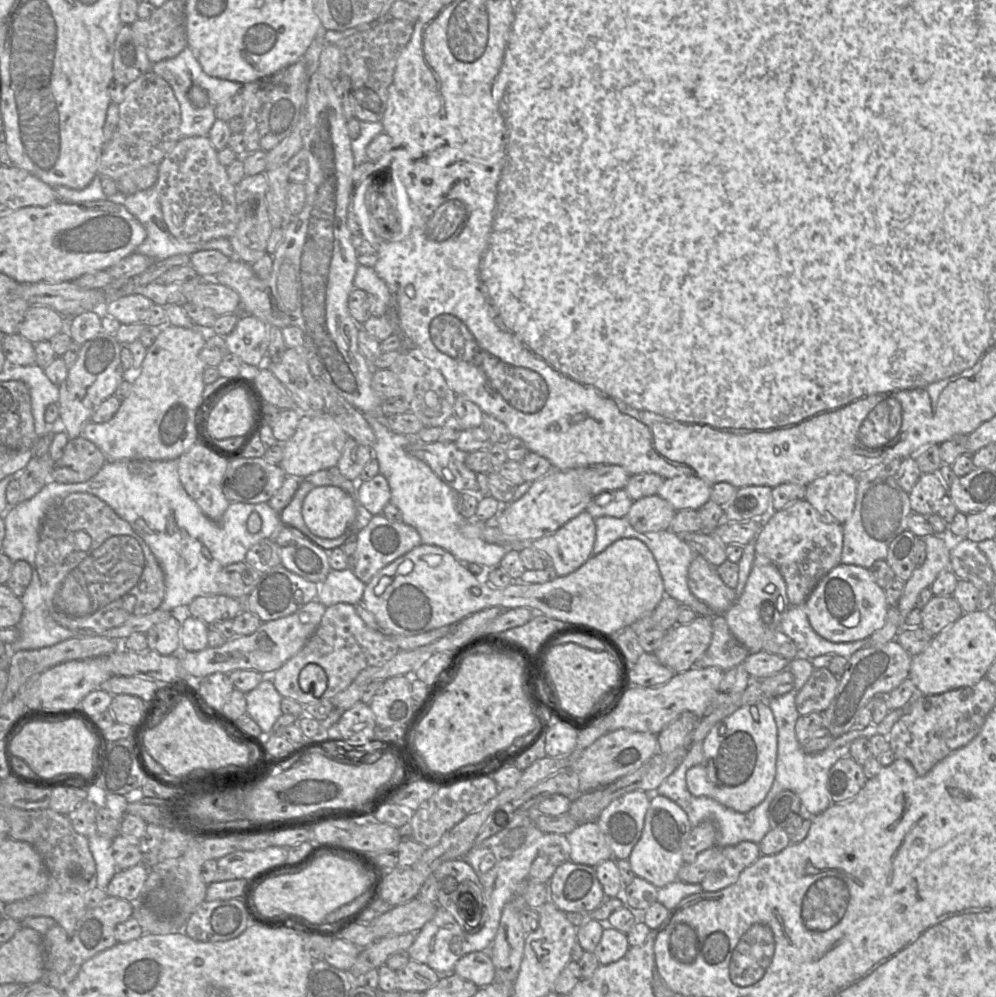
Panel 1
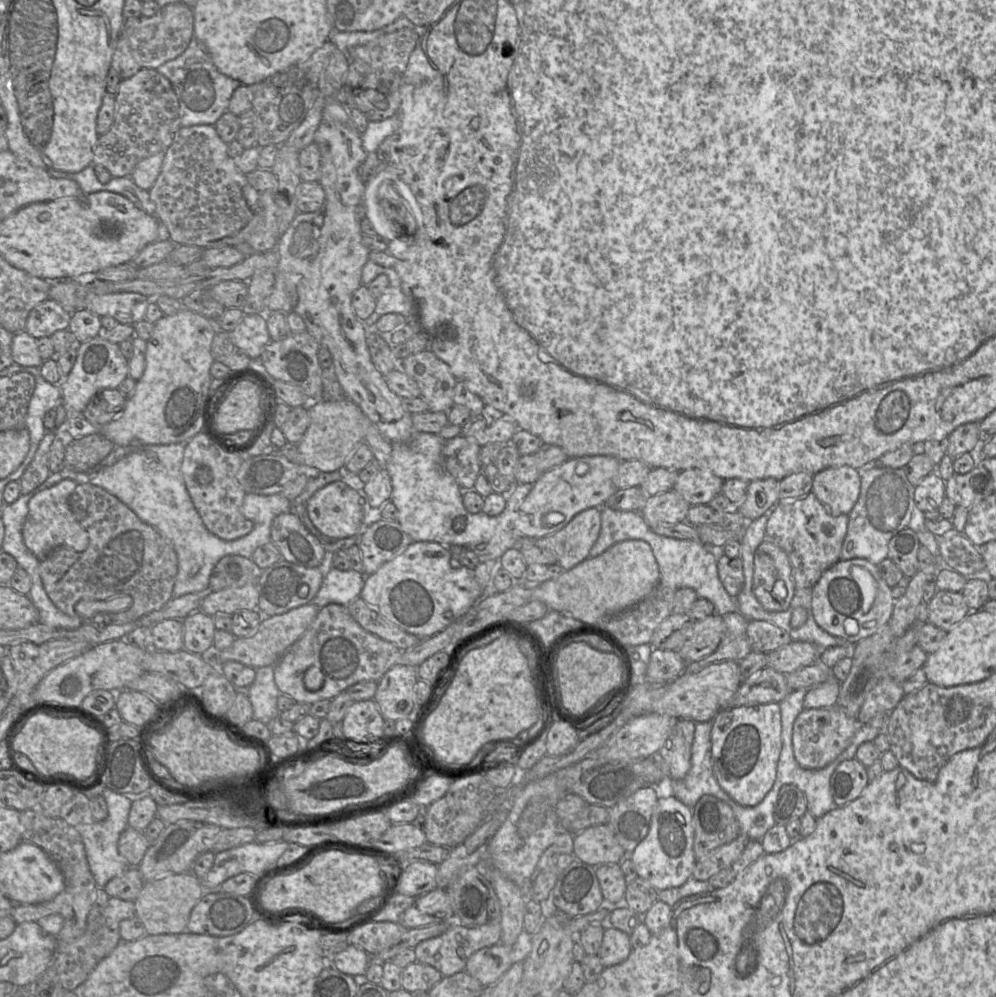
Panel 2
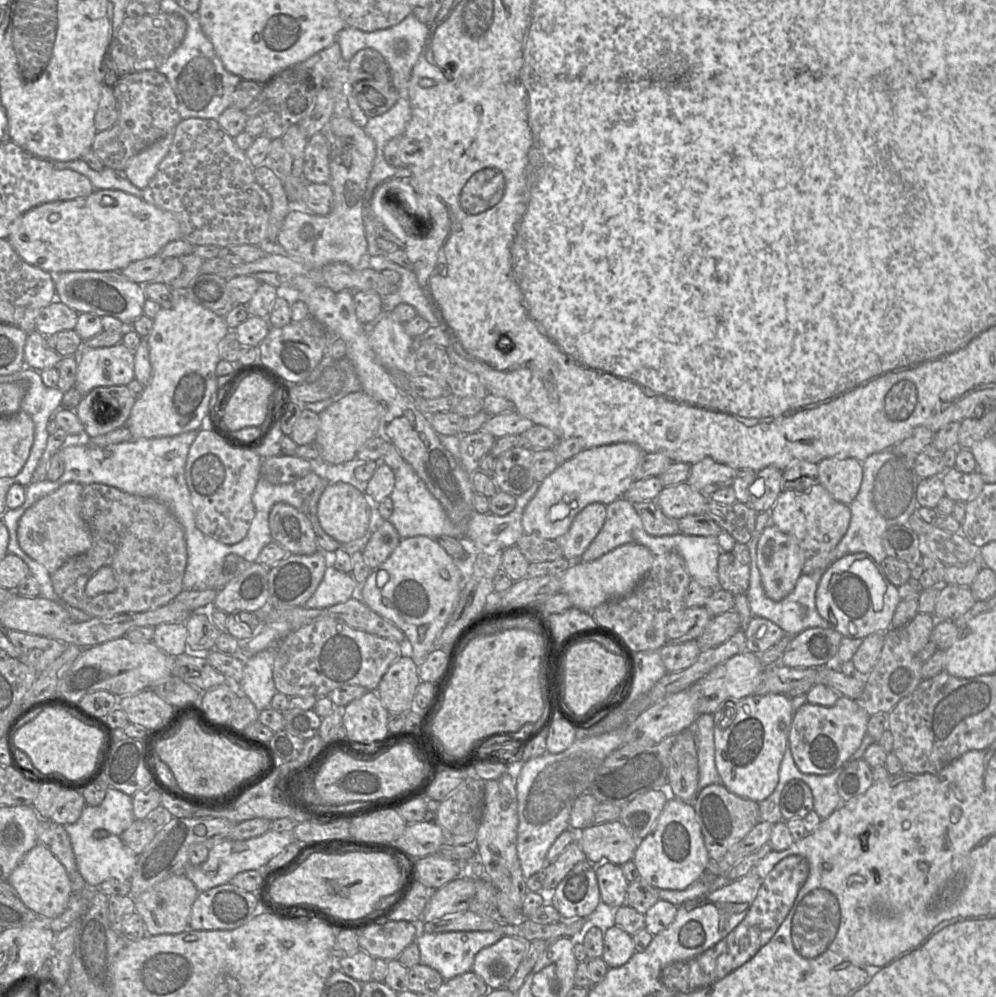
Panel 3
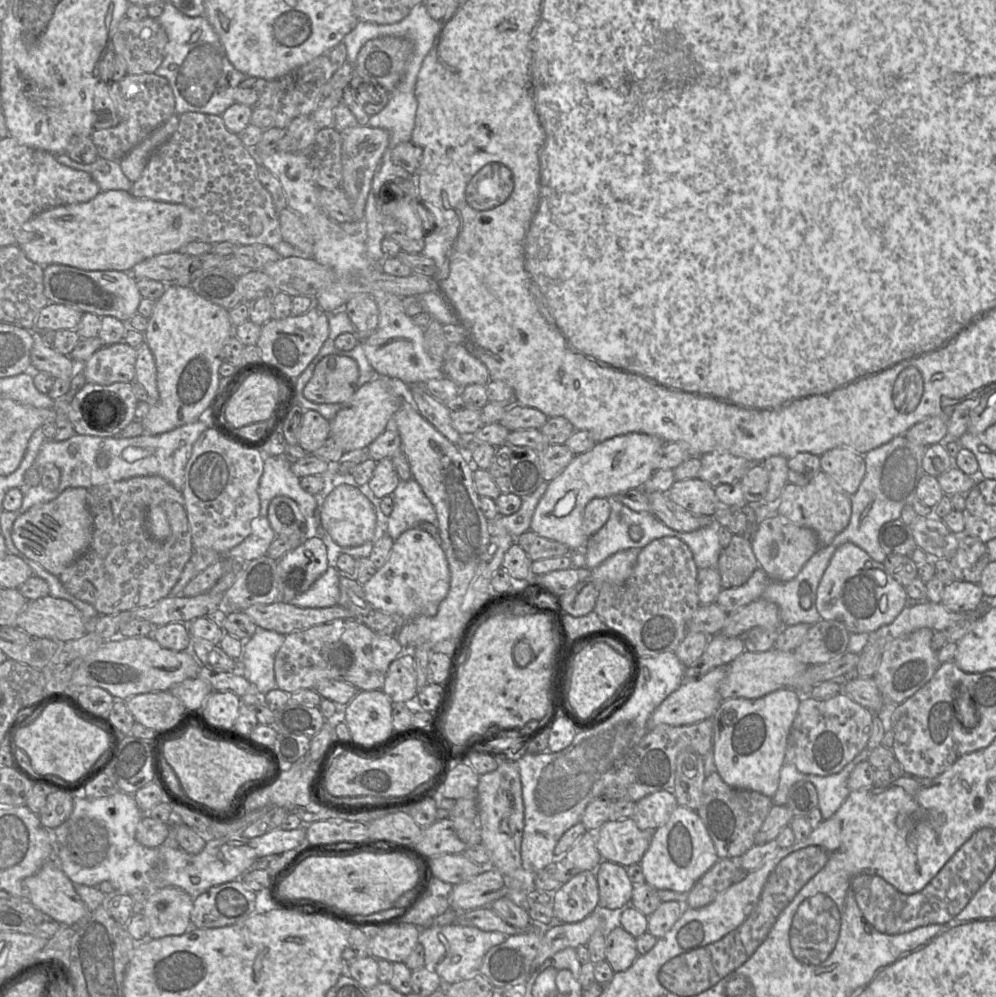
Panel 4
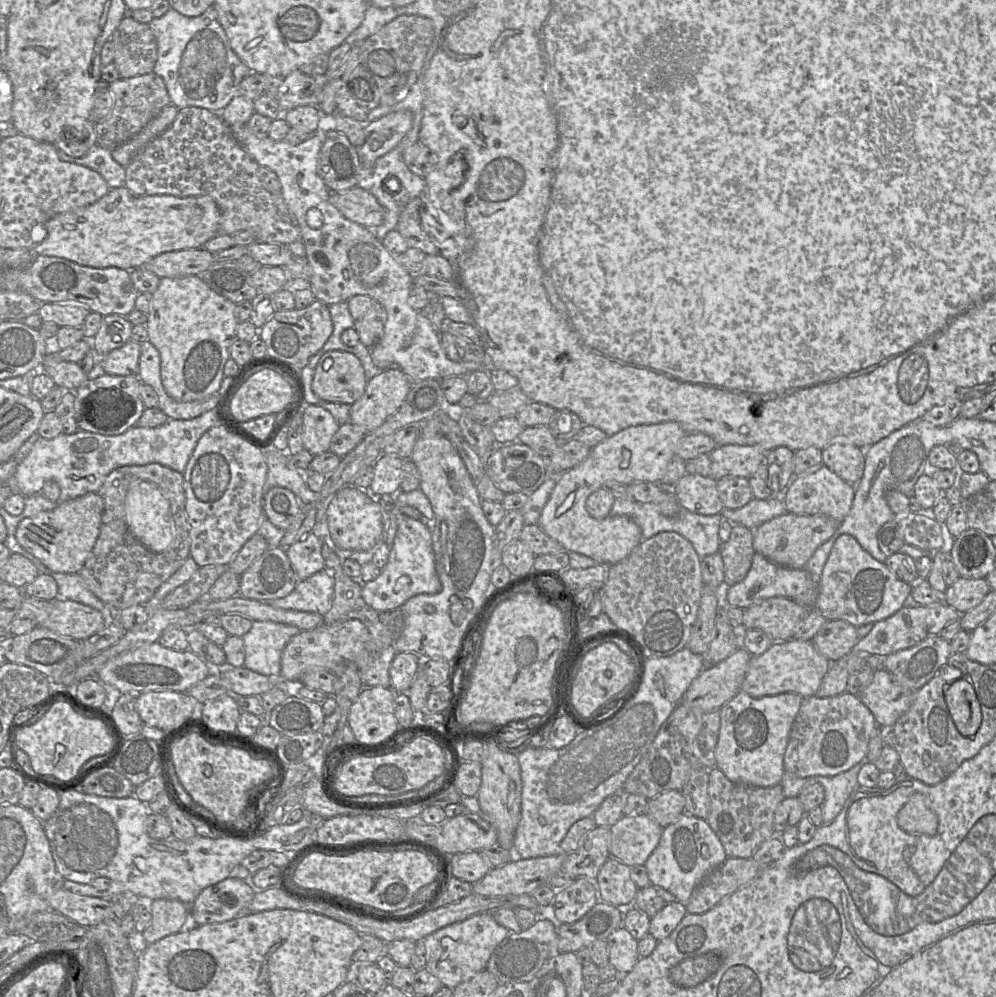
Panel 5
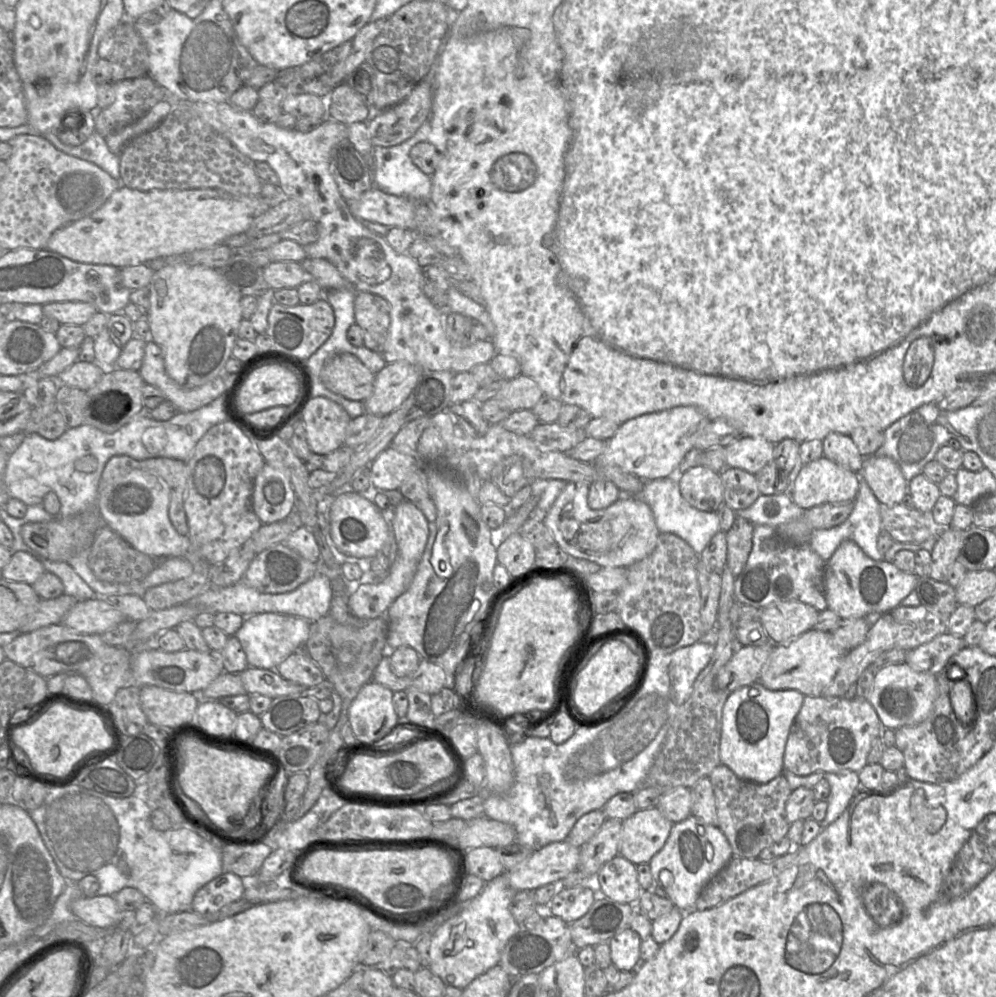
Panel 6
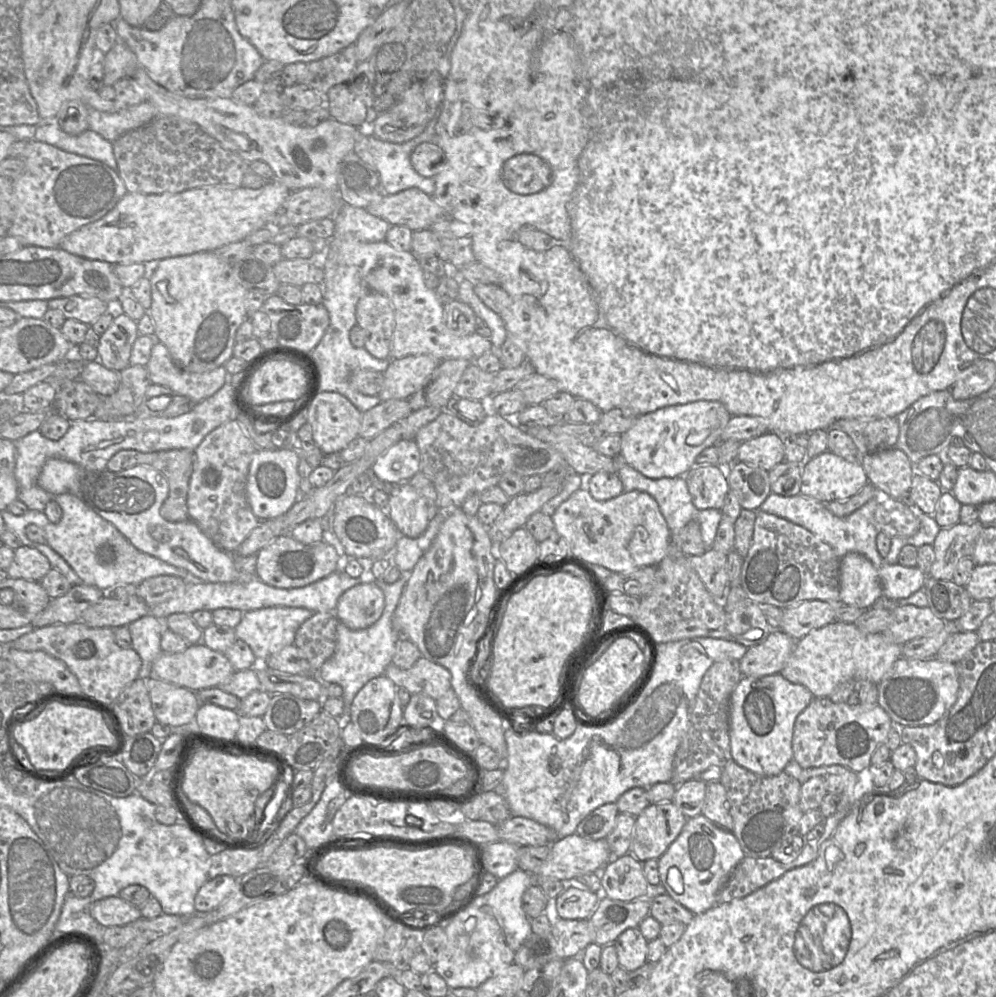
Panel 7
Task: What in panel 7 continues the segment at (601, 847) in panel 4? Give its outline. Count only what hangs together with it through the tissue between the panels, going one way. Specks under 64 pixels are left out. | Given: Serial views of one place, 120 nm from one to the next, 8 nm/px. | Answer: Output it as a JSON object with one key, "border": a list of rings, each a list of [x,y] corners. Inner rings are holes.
{"border":[[[673,802],[650,804],[636,817],[630,853],[642,863],[659,859],[679,836],[687,820]]]}

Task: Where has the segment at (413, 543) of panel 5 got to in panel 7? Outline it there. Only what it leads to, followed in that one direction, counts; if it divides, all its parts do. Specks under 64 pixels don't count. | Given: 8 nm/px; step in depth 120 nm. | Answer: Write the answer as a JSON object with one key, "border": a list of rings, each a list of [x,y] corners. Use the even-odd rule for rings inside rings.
{"border":[[[408,482],[396,484],[389,495],[390,519],[400,535],[419,537],[430,522],[429,505]],[[361,583],[349,588],[338,600],[335,615],[353,630],[374,624],[385,607],[383,591],[374,583]]]}

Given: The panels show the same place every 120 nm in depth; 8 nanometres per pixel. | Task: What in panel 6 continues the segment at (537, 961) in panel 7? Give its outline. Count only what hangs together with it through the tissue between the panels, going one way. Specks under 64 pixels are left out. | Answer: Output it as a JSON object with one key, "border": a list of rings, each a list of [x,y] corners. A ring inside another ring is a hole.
{"border":[[[553,915],[545,919],[541,918],[533,929],[522,930],[512,937],[502,952],[499,965],[511,977],[540,974],[547,967],[563,960],[570,953],[576,953],[576,951],[573,951],[569,924]]]}

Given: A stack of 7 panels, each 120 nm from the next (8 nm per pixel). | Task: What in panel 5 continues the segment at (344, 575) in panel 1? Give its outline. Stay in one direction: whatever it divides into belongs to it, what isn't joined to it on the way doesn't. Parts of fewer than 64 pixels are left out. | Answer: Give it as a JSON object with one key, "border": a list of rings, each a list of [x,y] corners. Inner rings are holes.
{"border":[[[327,570],[299,580],[294,590],[283,598],[262,601],[271,606],[325,615],[331,607],[334,595],[334,578]]]}

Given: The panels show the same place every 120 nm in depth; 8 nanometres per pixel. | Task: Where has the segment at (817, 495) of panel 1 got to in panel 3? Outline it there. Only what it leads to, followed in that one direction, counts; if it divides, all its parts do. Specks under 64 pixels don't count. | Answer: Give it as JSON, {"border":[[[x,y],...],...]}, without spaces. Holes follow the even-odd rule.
{"border":[[[830,457],[817,465],[818,482],[835,500],[850,505],[862,483],[862,462],[850,457]]]}

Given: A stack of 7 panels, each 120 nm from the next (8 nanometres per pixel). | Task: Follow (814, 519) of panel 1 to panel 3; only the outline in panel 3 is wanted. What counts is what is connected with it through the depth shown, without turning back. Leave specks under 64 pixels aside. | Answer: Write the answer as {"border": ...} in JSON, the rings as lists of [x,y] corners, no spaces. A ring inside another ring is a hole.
{"border":[[[816,483],[806,493],[783,490],[771,508],[770,522],[784,533],[794,537],[803,553],[802,574],[826,571],[830,553],[846,534],[850,519],[850,506],[835,500],[820,484]]]}

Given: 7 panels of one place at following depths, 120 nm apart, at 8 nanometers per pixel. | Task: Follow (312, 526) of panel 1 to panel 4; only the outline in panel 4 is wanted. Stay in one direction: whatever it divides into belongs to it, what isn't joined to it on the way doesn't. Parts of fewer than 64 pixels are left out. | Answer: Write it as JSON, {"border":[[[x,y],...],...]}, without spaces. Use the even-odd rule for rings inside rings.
{"border":[[[348,484],[334,488],[325,499],[321,500],[321,527],[332,540],[341,547],[344,554],[355,559],[368,558],[374,544],[387,533],[388,517],[380,507],[377,498],[368,485],[359,489]]]}

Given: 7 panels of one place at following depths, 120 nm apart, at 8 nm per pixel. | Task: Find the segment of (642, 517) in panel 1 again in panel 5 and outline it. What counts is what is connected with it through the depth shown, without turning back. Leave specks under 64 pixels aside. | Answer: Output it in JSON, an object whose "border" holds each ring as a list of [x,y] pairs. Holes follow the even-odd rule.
{"border":[[[686,473],[671,489],[681,509],[706,516],[722,514],[724,510],[717,481],[710,476]]]}

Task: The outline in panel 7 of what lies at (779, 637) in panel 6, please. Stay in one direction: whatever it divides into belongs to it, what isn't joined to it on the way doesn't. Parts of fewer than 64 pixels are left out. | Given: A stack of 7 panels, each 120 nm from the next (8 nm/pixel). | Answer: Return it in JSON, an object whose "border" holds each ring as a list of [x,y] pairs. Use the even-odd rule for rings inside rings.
{"border":[[[810,600],[784,608],[779,629],[794,640],[799,640],[812,630],[834,622],[840,605],[844,604]]]}

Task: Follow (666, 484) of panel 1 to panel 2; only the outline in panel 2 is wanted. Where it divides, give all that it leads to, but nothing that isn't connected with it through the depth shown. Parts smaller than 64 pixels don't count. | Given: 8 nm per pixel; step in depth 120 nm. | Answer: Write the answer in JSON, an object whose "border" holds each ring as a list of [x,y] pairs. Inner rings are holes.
{"border":[[[688,469],[678,473],[673,486],[691,506],[708,505],[722,491],[724,480],[706,469]]]}

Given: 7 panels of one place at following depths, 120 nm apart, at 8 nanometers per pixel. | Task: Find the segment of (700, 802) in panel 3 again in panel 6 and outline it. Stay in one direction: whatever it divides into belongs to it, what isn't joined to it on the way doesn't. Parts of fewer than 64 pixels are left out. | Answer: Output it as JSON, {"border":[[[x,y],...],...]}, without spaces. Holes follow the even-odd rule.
{"border":[[[726,765],[710,773],[718,816],[718,828],[732,848],[733,857],[758,858],[760,852],[787,836],[790,824],[785,815],[786,802],[793,790],[784,775],[765,784],[740,779]]]}

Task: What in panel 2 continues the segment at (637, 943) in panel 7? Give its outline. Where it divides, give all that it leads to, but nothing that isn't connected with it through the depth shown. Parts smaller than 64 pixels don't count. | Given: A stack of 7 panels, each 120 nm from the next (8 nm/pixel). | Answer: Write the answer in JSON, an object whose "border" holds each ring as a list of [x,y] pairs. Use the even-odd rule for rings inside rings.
{"border":[[[606,924],[602,945],[597,954],[604,967],[621,964],[633,949],[628,934]]]}

